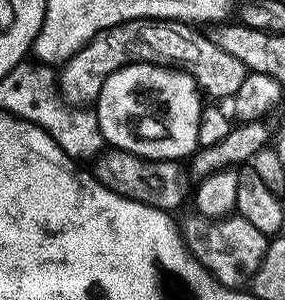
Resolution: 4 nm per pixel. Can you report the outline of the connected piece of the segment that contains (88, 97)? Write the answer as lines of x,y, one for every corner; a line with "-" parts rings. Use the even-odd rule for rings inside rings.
135,19
119,23
110,29
102,29
86,46
78,49
78,53
74,53
74,57
70,57
67,63
63,64
58,75
61,94
69,102
77,105
95,104
98,93
102,93
102,85
106,85
106,77
110,77
110,73
131,63
157,63
163,67
175,67
187,71
194,77
201,92
205,96
213,95
216,98
213,100
216,101
231,100
232,95
238,93
242,81
246,81
246,77
250,73
248,66
242,61
238,61
238,57
233,57
231,53
225,53
223,49
218,49
218,45
214,45
214,41
210,41
203,30
197,29
191,23
179,23
176,19

